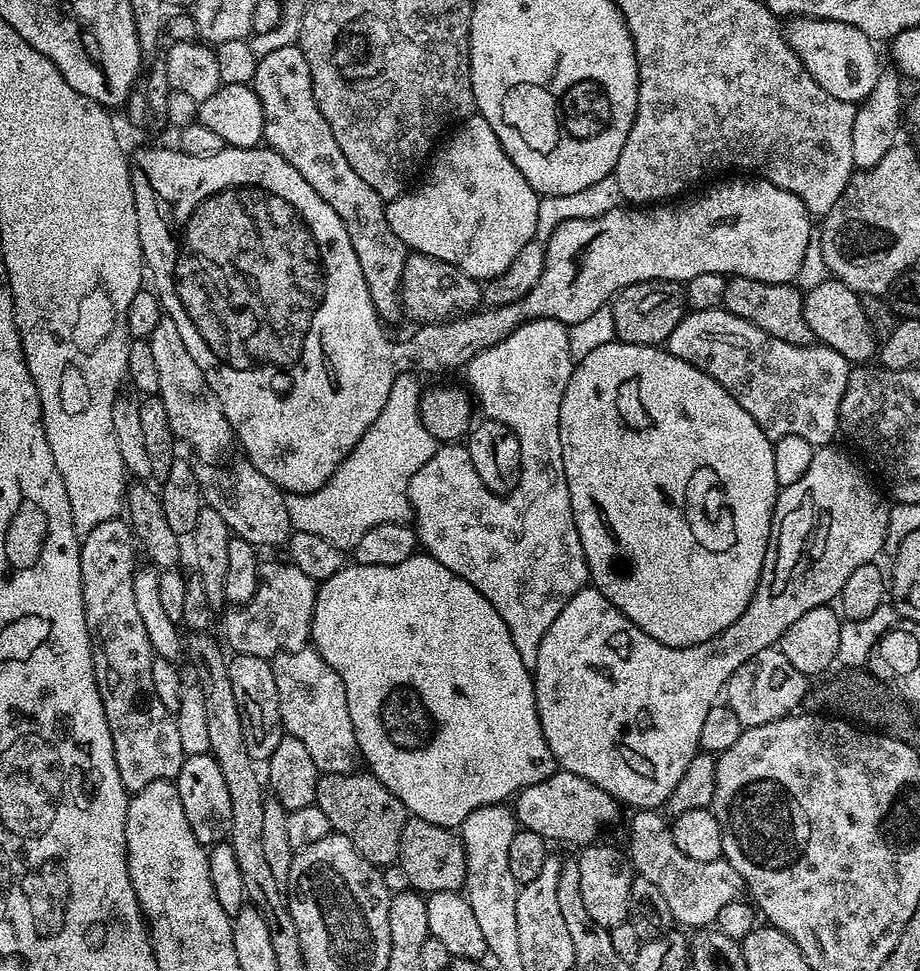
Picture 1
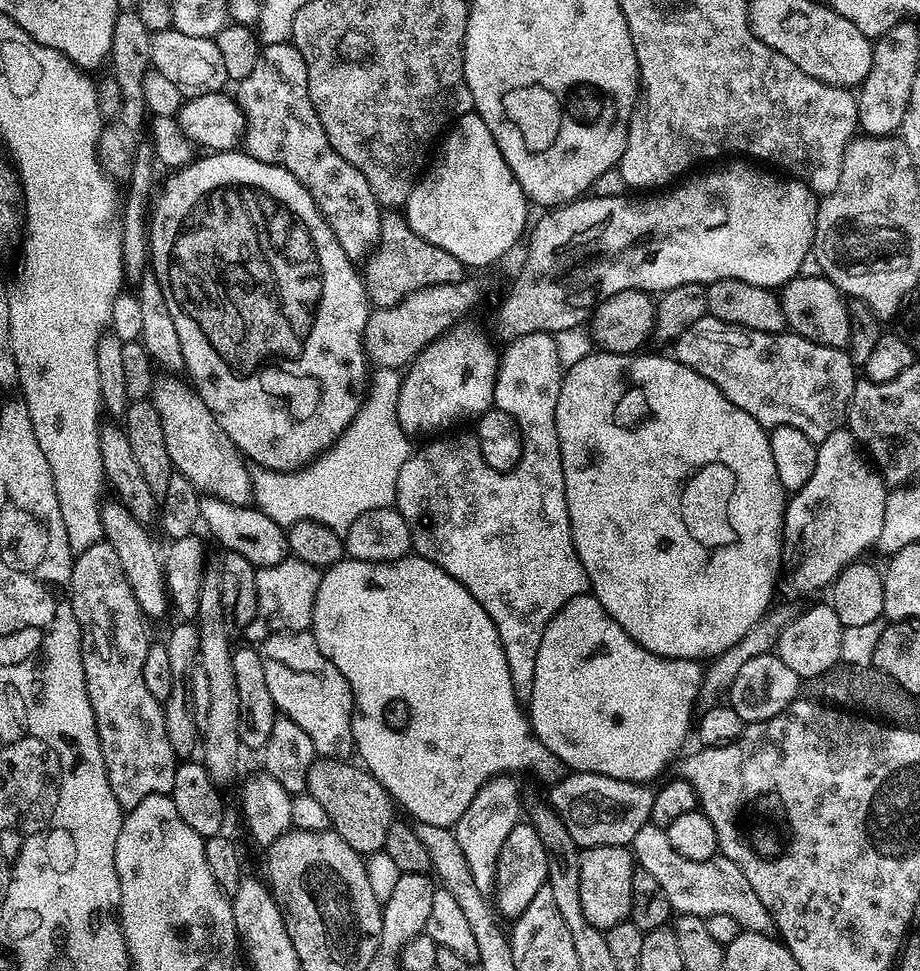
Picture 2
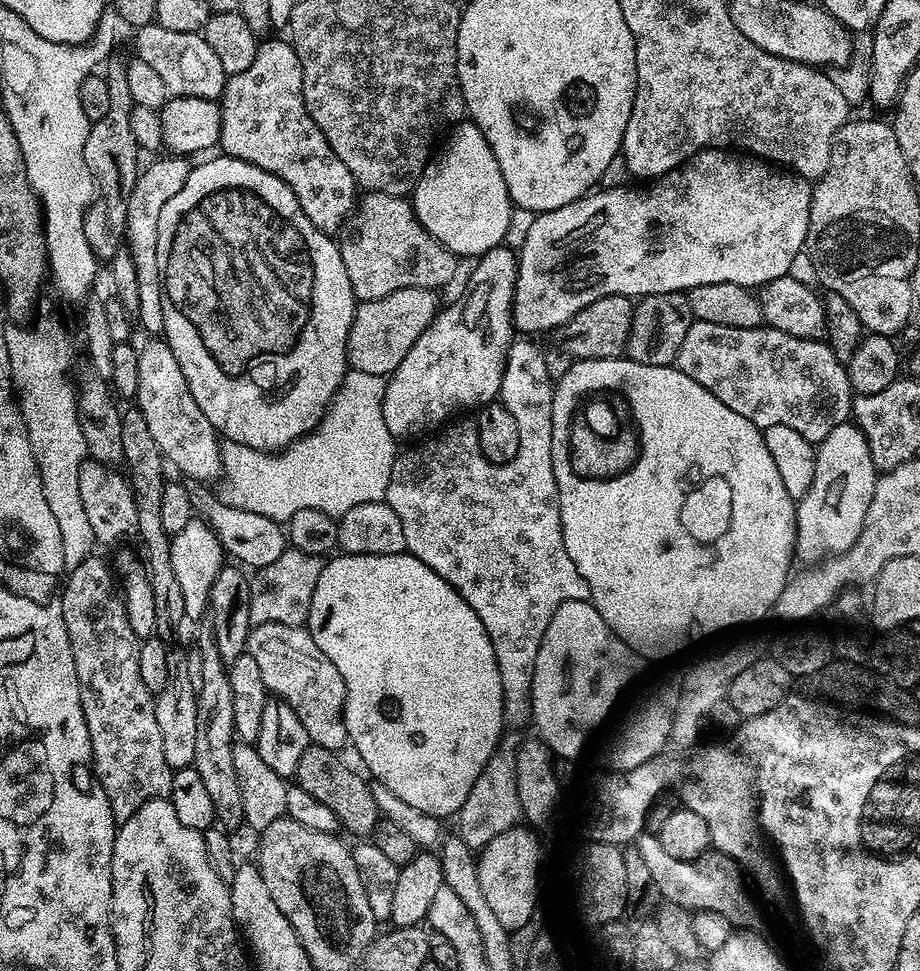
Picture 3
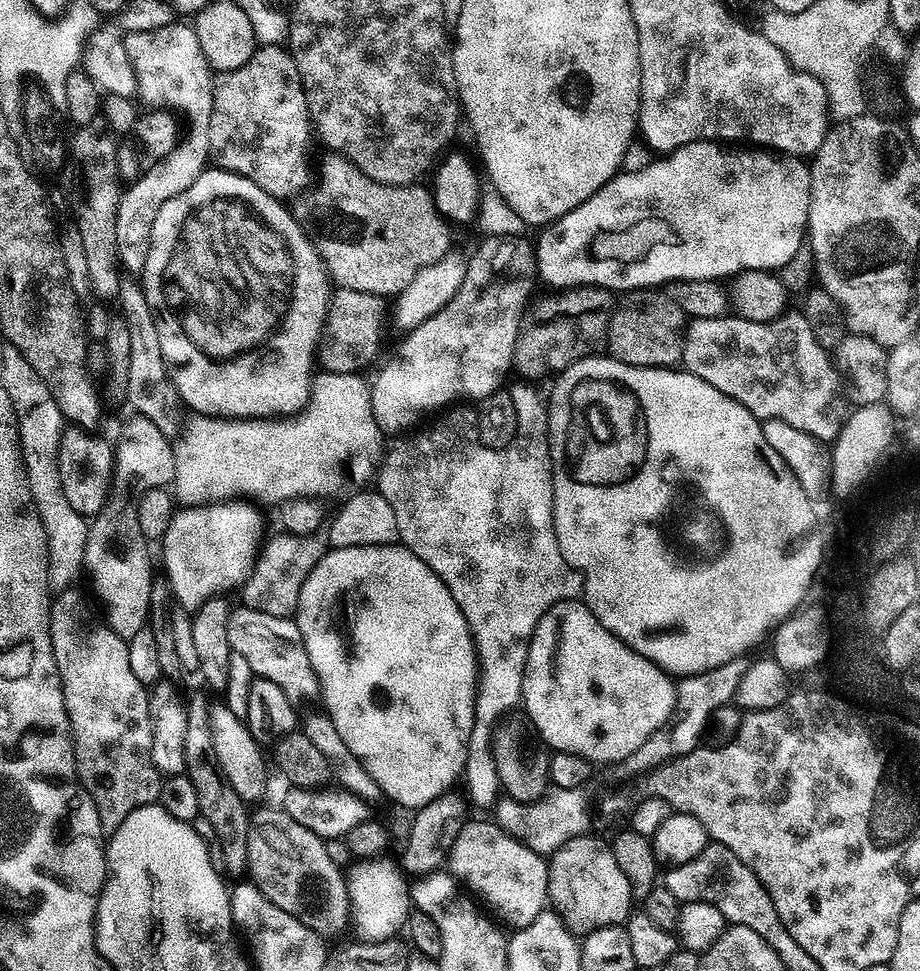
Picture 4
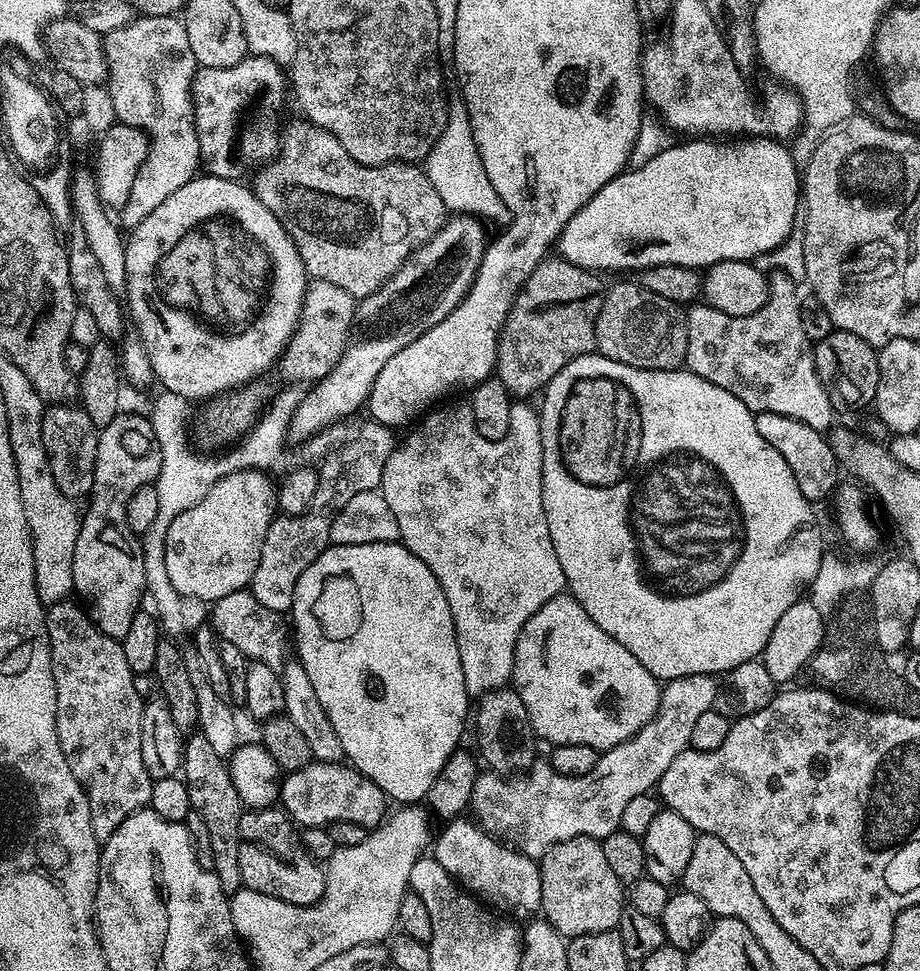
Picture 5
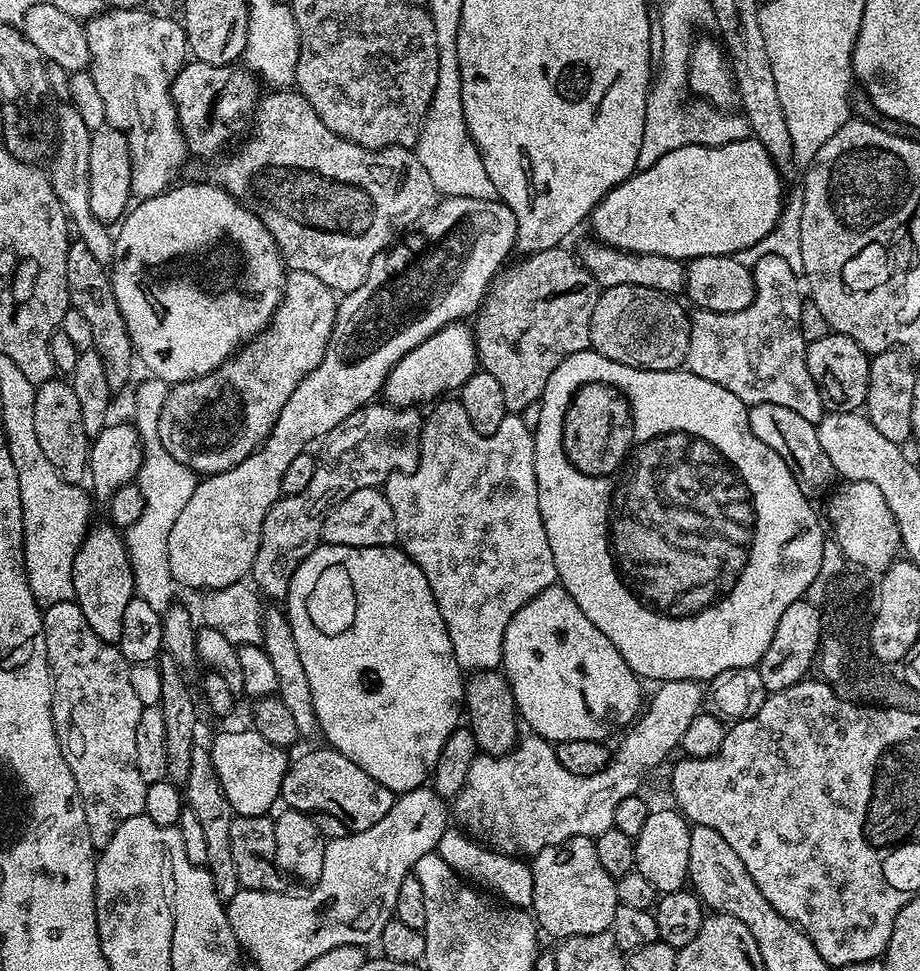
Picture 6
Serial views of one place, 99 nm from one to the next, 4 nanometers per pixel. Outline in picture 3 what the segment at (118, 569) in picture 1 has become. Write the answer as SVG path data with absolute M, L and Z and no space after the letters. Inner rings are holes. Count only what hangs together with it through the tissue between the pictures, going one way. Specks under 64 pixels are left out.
M99 554L88 556L67 573L60 597L62 618L66 618L66 634L70 634L70 650L74 650L74 666L78 670L82 714L86 718L86 730L90 730L92 770L102 790L106 790L117 825L122 825L146 802L166 800L172 794L174 770L162 754L162 733L158 731L158 718L154 718L154 693L146 690L146 682L142 682L138 670L141 639L131 629L121 593L116 593L112 568Z

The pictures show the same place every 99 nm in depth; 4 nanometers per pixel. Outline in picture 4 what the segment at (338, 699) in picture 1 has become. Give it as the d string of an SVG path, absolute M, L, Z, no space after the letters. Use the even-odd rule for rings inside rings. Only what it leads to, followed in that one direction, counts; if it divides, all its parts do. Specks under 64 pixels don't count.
M236 606L232 609L228 633L233 652L242 654L242 658L250 662L253 677L275 682L282 689L282 694L286 694L286 698L290 698L293 704L303 706L307 700L315 697L317 699L321 695L320 679L316 676L295 619L262 614L262 610Z

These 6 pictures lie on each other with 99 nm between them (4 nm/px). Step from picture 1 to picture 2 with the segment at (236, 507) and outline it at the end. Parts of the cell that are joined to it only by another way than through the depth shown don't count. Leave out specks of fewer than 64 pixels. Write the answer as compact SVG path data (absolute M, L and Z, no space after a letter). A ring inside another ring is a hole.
M164 378L155 385L150 395L162 418L163 437L173 469L180 472L200 491L201 497L212 496L222 502L247 505L253 499L252 472L249 461L230 442L230 434L218 426L214 414L200 396L189 387L174 384Z

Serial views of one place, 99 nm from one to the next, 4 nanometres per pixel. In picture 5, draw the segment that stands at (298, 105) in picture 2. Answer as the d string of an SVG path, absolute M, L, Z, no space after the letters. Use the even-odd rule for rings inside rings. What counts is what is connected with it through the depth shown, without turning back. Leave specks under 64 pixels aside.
M249 54L234 66L197 67L190 95L198 130L200 163L207 175L240 182L247 172L255 173L277 159L282 148L280 111L284 108L284 99L290 96L289 77L278 62Z

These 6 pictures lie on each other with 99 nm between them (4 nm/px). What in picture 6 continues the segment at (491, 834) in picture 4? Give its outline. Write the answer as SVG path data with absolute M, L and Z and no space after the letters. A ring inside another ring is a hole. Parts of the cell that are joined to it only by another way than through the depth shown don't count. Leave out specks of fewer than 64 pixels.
M456 826L449 827L448 831L442 834L438 851L442 862L446 862L446 866L454 869L465 881L489 893L497 892L492 894L513 908L531 909L534 878L531 867L523 859L495 852L492 848L473 840L467 832Z

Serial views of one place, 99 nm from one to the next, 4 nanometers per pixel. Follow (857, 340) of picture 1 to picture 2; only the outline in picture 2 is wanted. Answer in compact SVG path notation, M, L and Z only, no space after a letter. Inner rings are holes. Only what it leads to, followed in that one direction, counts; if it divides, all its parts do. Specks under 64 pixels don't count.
M822 274L819 276L797 275L783 285L779 293L784 307L784 322L797 336L822 346L847 349L852 339L852 313L843 292Z

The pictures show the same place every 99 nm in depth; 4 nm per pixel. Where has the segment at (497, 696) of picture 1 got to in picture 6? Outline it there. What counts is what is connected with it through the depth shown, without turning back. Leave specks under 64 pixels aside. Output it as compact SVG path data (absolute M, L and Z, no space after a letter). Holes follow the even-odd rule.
M321 543L294 570L286 615L310 682L316 727L319 735L328 739L327 747L350 758L358 770L366 770L374 782L382 782L391 792L421 787L431 777L446 738L461 723L466 683L426 574L396 546L359 548Z

